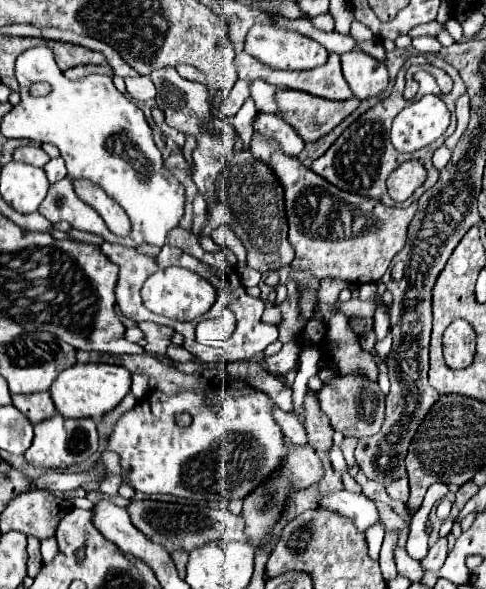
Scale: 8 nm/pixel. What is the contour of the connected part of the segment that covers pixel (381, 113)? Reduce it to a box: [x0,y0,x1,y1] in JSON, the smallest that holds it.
[310,55,466,207]

